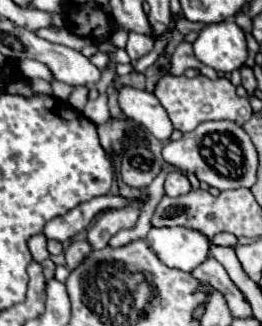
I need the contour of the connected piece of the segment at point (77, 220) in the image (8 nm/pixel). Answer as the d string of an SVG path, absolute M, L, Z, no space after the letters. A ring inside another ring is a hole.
M99 196L93 198L91 202L85 202L81 206L77 206L75 210L71 210L69 214L61 216L61 218L53 218L51 222L45 224L45 236L51 236L59 242L67 242L71 236L79 234L81 230L85 230L93 216L97 216L99 212L107 210L107 208L121 208L125 206L129 200L123 196Z

